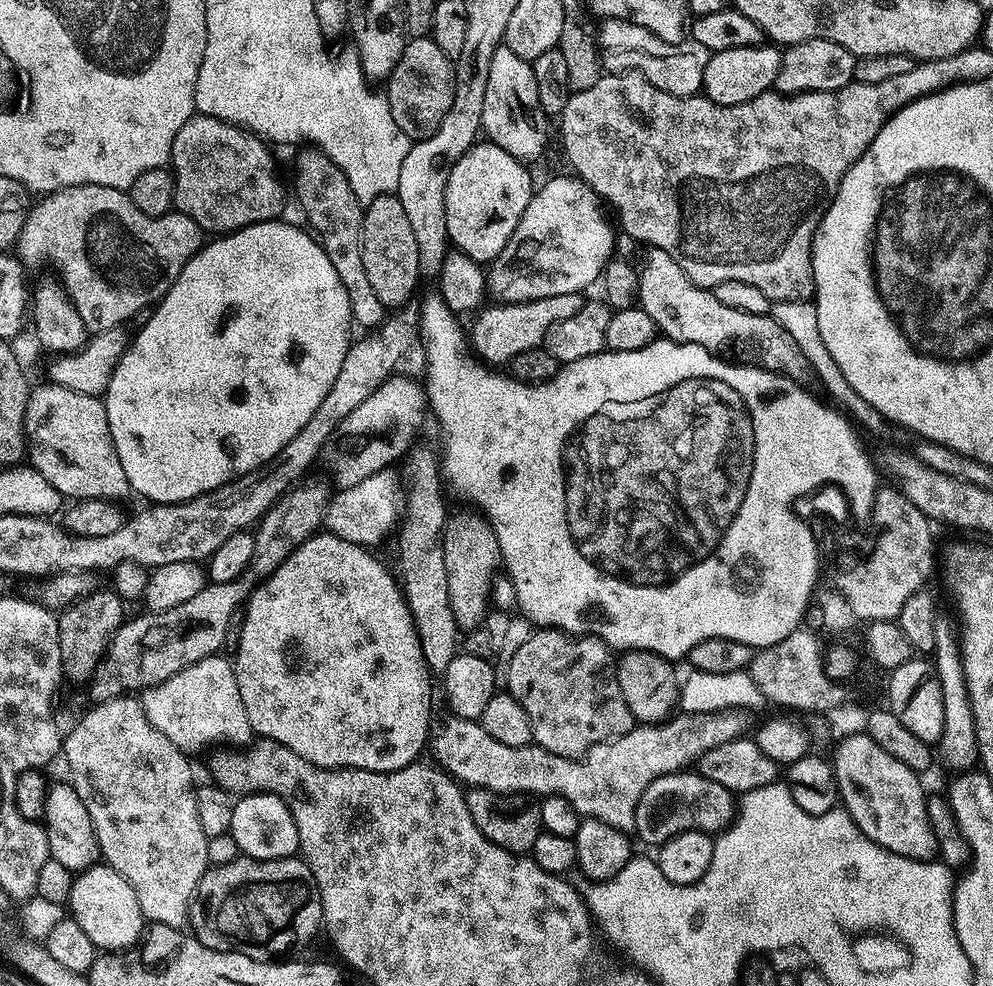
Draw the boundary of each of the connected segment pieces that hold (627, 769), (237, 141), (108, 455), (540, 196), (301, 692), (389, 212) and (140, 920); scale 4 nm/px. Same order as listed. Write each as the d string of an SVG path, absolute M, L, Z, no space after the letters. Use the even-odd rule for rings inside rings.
M722 708L714 712L680 712L659 724L634 726L625 736L590 746L590 750L579 758L550 754L539 746L502 746L502 742L494 742L494 738L486 734L479 722L452 718L449 719L449 724L442 725L440 733L434 736L437 760L435 763L464 786L489 788L492 792L501 794L533 792L536 798L561 796L570 802L570 806L574 806L574 810L580 813L581 817L601 820L628 834L636 827L636 807L650 782L654 782L657 776L668 776L671 772L687 769L706 750L714 750L714 746L741 739L747 733L744 731L748 728L748 716L747 711L739 708Z
M185 111L183 115L176 120L174 126L169 130L164 143L163 163L174 177L174 208L177 212L183 212L185 216L191 218L198 227L208 234L227 234L236 232L240 228L245 228L251 224L257 224L263 220L274 220L281 215L280 213L280 180L281 177L276 171L276 165L273 157L264 149L265 141L259 135L251 134L247 136L242 129L236 124L231 124L231 119L221 118L219 116L207 116L206 114L198 114L197 112Z
M43 382L31 389L24 407L24 439L26 456L31 467L35 468L37 477L52 488L57 488L64 496L73 496L73 501L100 498L116 498L120 491L128 488L128 479L118 462L118 454L112 445L110 430L106 422L104 401L99 396L78 394L66 390L51 382Z
M575 174L553 175L523 205L520 221L508 235L506 246L486 268L486 292L501 304L521 304L538 298L554 298L554 294L583 293L601 279L603 270L614 256L614 233L604 217L605 209L592 187Z
M314 534L308 540L297 544L280 565L272 571L267 580L261 580L252 589L246 601L244 625L240 628L240 641L236 644L236 656L232 669L236 675L238 694L246 710L253 733L265 740L273 740L289 748L298 758L319 768L361 768L371 772L397 772L408 764L417 763L424 742L429 741L428 719L432 716L432 688L428 685L428 672L424 662L424 652L420 649L420 638L412 623L412 613L408 610L405 597L392 585L387 570L371 556L363 544L346 542L331 534Z
M385 194L367 201L360 218L358 237L361 270L373 297L385 310L403 309L418 281L420 262L414 230L410 230L402 202L395 194Z
M97 862L84 869L72 881L66 905L71 919L82 926L82 934L94 942L97 950L119 952L131 948L141 939L146 921L131 886L108 864Z

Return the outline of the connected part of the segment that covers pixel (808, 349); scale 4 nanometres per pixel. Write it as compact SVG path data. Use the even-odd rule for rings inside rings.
M781 300L775 301L770 308L770 312L775 321L798 343L798 348L802 354L806 355L806 360L812 366L813 375L819 378L825 390L831 398L848 413L846 413L854 422L855 420L868 432L876 434L884 433L890 428L888 421L882 416L874 406L868 402L856 390L854 390L834 362L833 356L826 350L825 342L821 338L821 332L817 324L817 310L813 301L807 300Z

